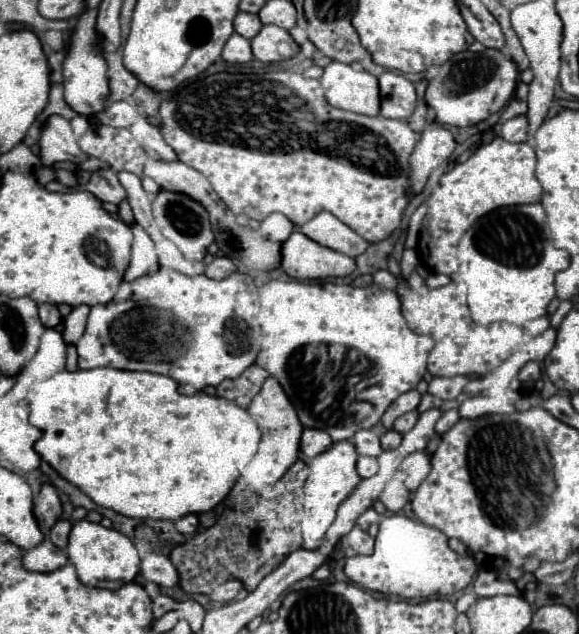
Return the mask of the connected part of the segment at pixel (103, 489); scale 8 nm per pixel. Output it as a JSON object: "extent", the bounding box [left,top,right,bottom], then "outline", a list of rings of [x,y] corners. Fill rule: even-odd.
{"extent":[25,367,259,521],"outline":[[[99,367],[99,369],[77,369],[77,371],[57,371],[53,377],[33,383],[27,397],[25,397],[27,409],[29,409],[29,423],[37,429],[43,431],[41,439],[35,443],[35,451],[43,461],[47,461],[63,479],[79,487],[89,499],[93,499],[97,505],[113,509],[125,517],[135,517],[135,519],[169,519],[177,521],[183,515],[189,513],[203,513],[211,511],[219,501],[225,499],[229,489],[235,485],[237,477],[241,475],[239,469],[245,469],[245,465],[251,461],[251,457],[257,453],[259,445],[259,427],[253,423],[251,415],[247,409],[237,407],[235,403],[221,399],[221,397],[211,397],[207,393],[197,393],[197,395],[181,395],[177,393],[177,385],[171,377],[157,375],[157,373],[137,373],[137,371],[121,371],[121,369],[109,369],[109,367]]]}

